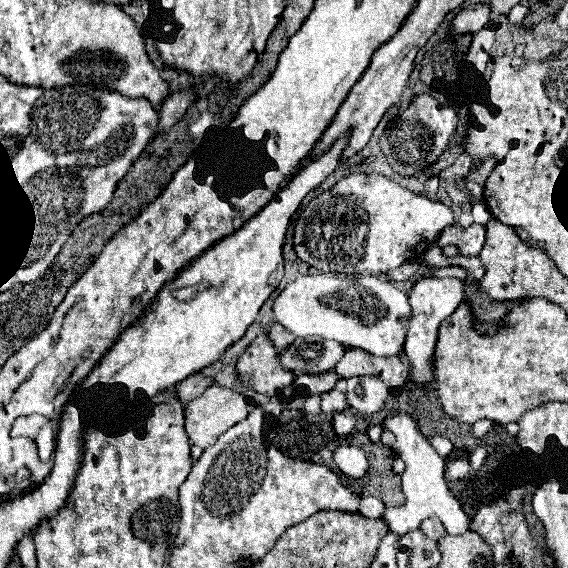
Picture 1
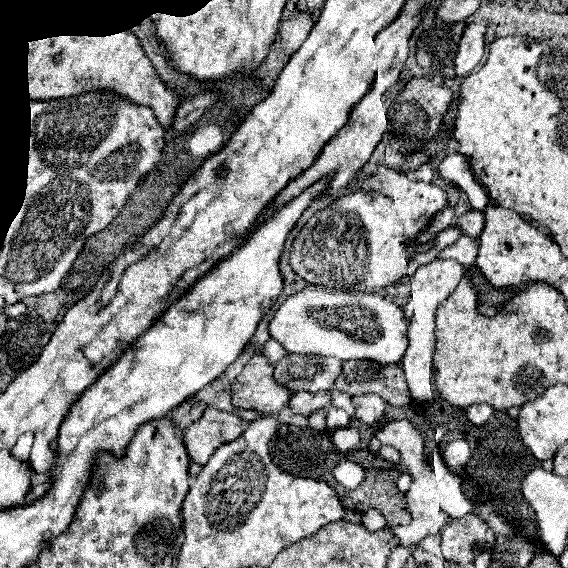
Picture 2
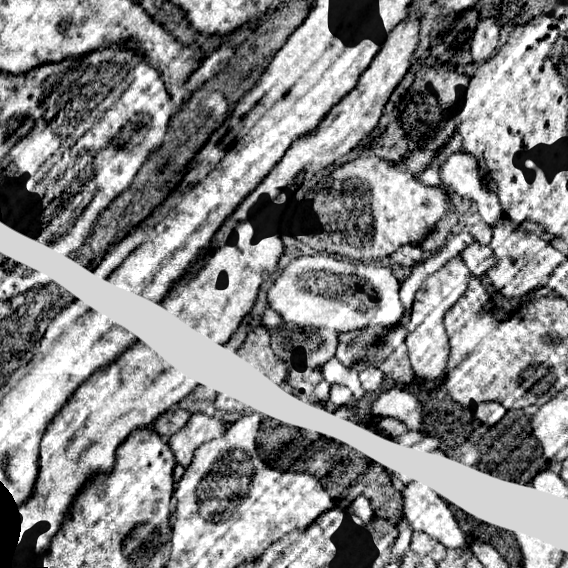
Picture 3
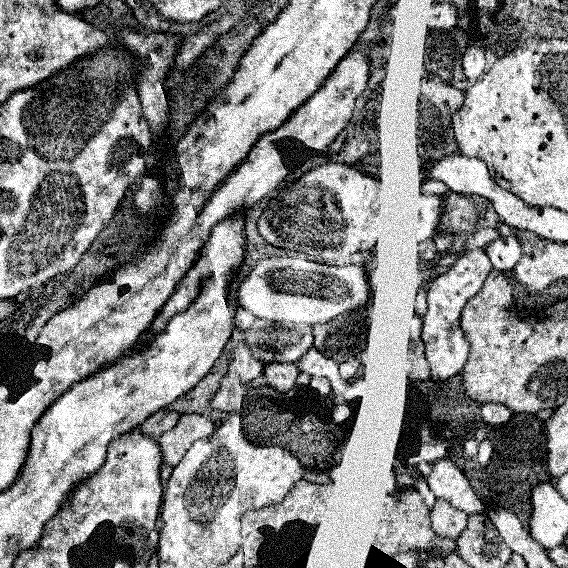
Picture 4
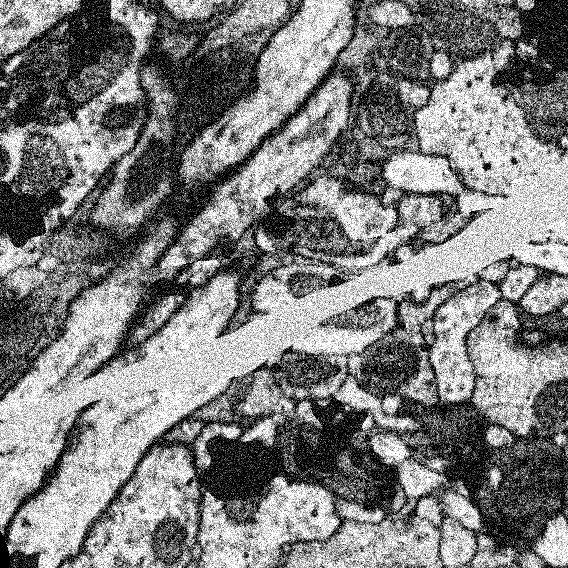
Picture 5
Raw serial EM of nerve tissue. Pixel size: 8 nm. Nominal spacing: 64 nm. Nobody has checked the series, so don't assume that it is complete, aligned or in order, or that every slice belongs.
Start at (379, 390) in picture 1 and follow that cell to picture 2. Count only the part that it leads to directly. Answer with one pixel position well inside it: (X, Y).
(370, 407)

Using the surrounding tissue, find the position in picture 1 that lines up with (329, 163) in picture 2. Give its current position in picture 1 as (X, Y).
(326, 147)

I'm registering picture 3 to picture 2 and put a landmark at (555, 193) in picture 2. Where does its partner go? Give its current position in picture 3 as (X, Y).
(561, 203)

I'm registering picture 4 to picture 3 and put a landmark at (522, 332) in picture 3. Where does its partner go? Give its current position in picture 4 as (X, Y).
(538, 332)

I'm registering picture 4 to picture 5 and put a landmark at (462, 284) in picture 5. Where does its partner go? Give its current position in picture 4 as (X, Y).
(457, 255)

